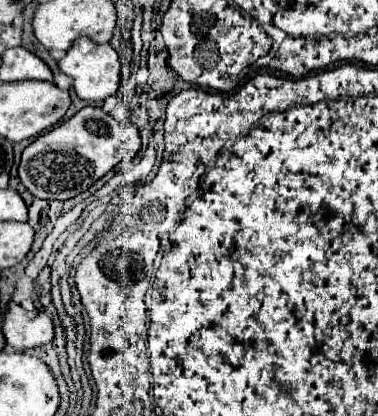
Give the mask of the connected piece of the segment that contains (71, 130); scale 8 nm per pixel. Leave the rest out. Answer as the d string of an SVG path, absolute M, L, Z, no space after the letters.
M88 105L56 129L30 143L22 153L18 175L34 197L64 201L88 191L120 161L132 161L140 147L140 131L132 123L118 123L100 107Z

